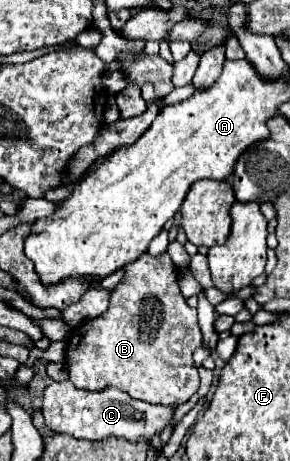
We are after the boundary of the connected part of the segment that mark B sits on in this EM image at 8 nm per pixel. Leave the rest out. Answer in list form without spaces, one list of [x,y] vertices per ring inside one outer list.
[[[144,253],[142,257],[138,257],[138,261],[132,261],[124,269],[126,275],[112,289],[110,307],[100,317],[74,327],[66,339],[66,367],[70,381],[78,389],[116,387],[140,401],[182,405],[194,395],[200,385],[198,367],[194,367],[192,359],[194,349],[202,343],[196,309],[186,305],[186,299],[178,287],[178,269],[174,267],[168,253],[160,257]]]

